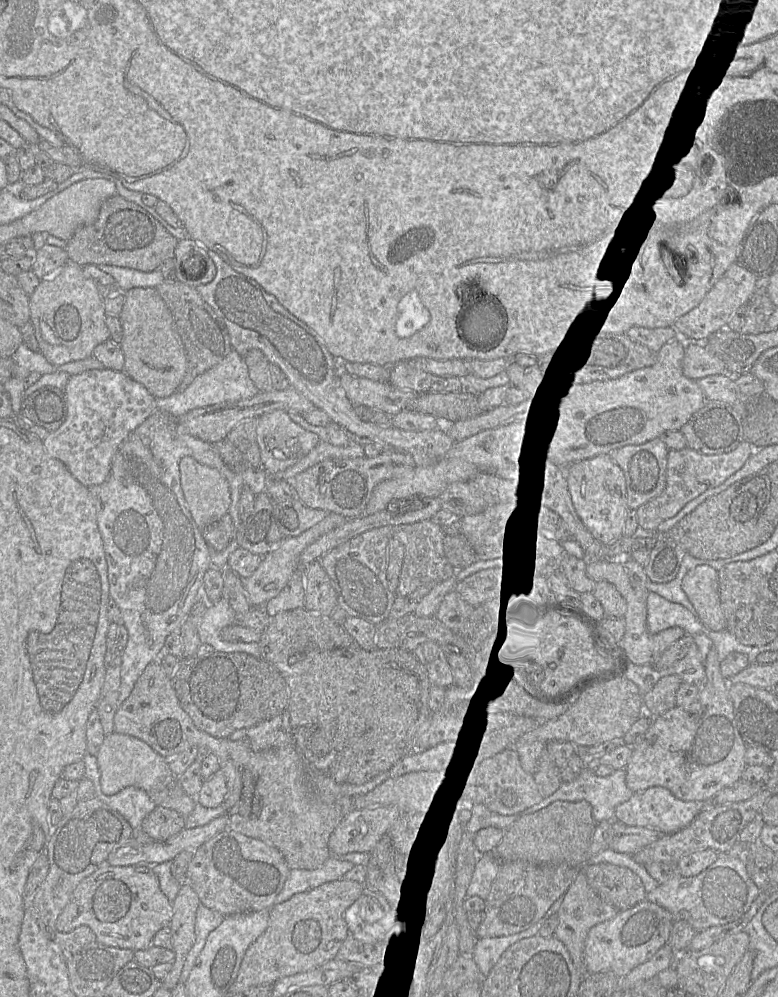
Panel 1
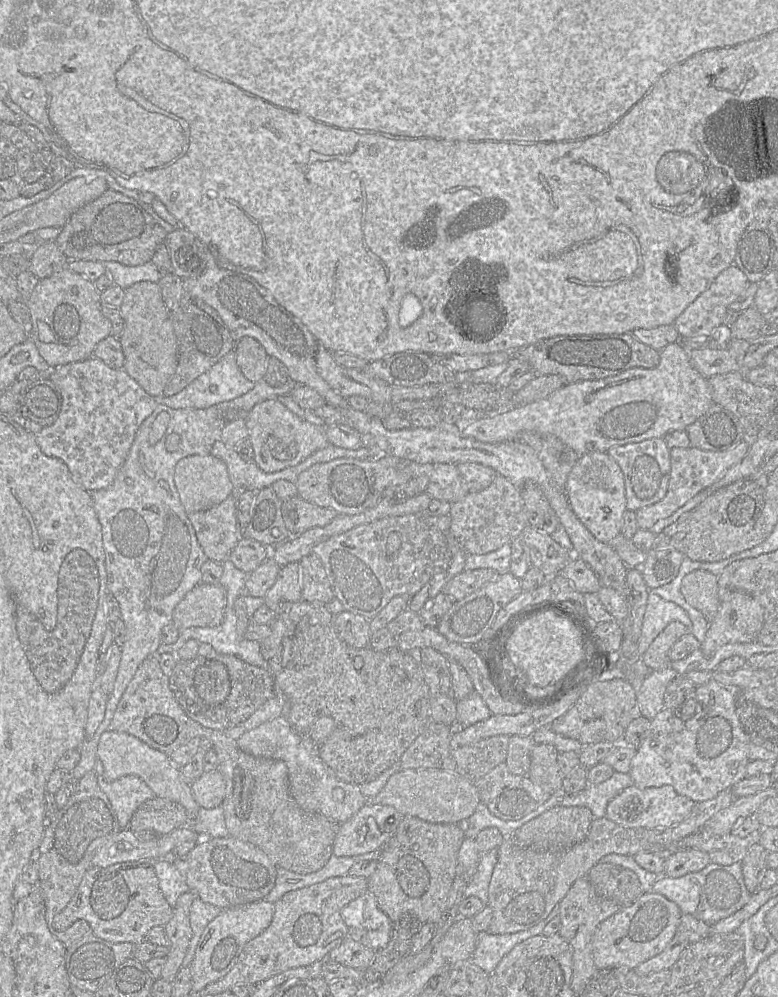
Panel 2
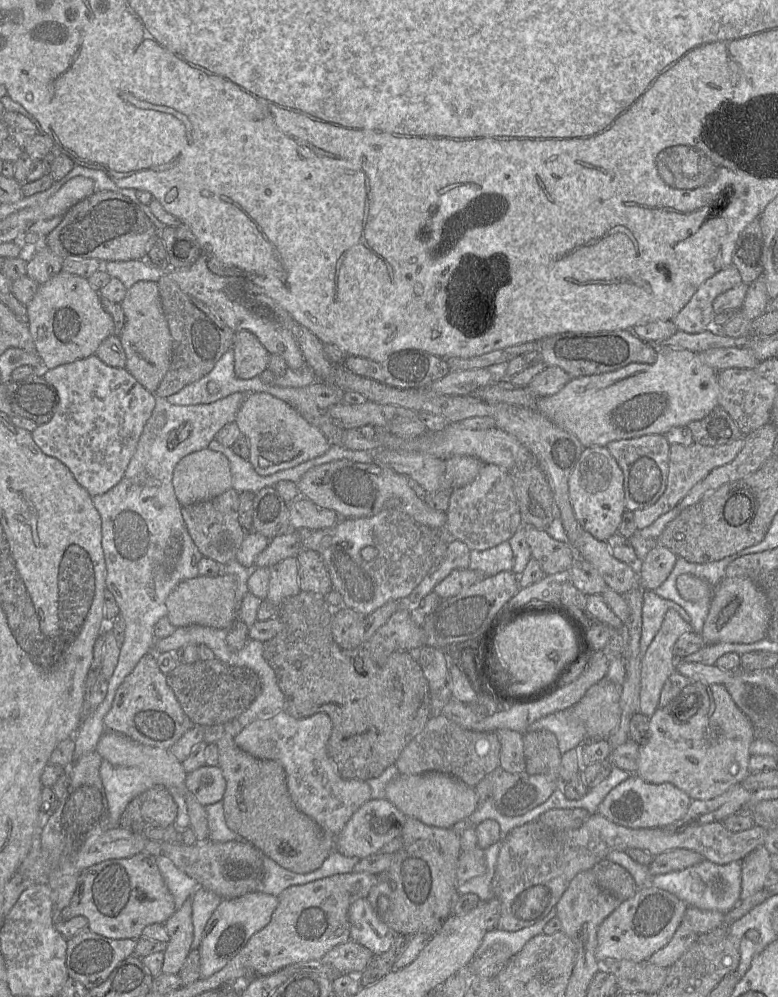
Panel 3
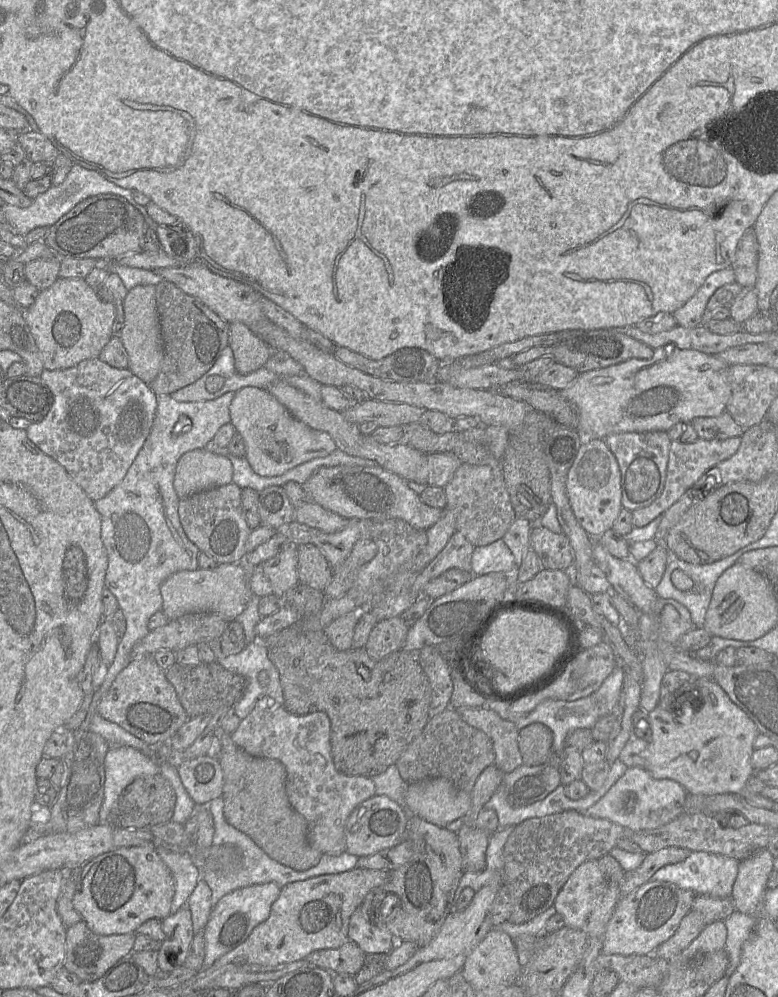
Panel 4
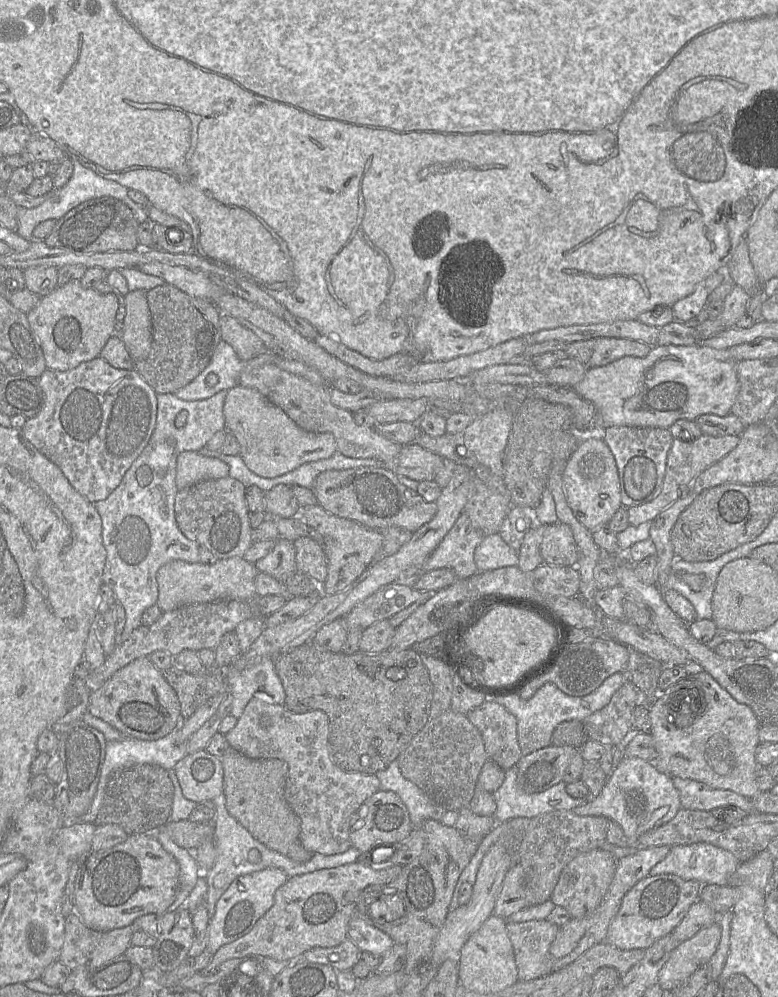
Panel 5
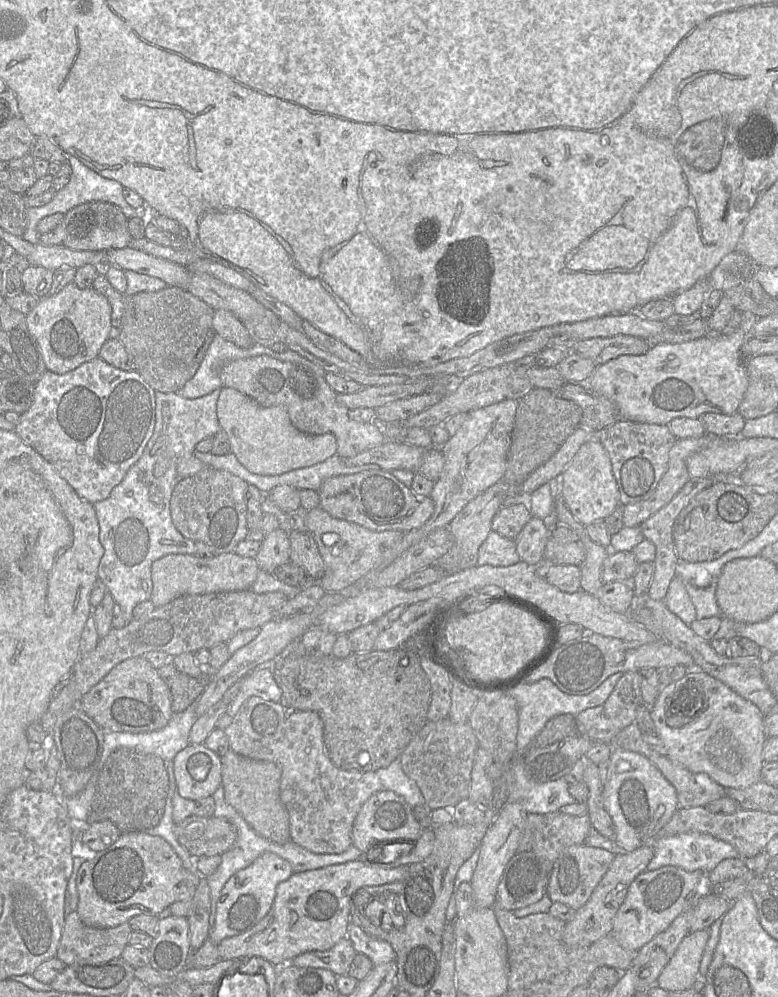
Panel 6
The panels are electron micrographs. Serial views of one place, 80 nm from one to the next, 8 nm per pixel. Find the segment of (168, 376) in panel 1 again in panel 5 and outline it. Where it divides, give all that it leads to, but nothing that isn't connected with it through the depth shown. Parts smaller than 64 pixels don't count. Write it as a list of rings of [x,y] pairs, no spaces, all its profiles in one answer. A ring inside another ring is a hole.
[[[138,289],[125,295],[126,314],[119,334],[134,364],[148,357],[152,345],[152,319],[146,292]]]

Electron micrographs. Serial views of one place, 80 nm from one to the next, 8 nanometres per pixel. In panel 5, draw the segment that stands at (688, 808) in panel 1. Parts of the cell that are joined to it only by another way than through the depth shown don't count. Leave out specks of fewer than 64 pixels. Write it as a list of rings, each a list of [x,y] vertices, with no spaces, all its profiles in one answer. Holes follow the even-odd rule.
[[[624,756],[600,794],[572,811],[579,816],[603,816],[613,820],[622,828],[628,846],[637,846],[642,834],[666,824],[681,808],[679,791],[671,776],[661,772],[654,762]]]

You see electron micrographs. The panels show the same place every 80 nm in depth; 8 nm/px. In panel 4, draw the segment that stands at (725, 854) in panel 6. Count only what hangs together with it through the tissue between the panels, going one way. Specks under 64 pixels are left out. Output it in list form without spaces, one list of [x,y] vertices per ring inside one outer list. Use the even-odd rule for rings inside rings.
[[[694,851],[682,862],[669,864],[657,870],[651,880],[668,882],[680,889],[693,891],[696,895],[729,898],[732,894],[740,861],[717,854]]]

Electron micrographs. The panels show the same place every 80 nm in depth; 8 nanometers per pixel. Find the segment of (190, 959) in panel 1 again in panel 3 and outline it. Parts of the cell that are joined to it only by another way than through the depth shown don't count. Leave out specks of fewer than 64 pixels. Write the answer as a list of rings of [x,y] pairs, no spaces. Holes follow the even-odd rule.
[[[197,887],[193,893],[192,923],[194,937],[191,950],[199,949],[206,925],[222,900],[221,897],[203,887]]]

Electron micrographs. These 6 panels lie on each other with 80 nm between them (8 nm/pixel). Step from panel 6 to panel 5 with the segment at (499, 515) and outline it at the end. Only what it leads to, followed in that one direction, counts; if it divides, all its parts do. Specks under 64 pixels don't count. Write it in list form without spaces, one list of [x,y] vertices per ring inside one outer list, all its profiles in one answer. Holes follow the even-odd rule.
[[[512,506],[501,525],[499,534],[518,553],[525,534],[535,525],[537,525],[535,509]]]

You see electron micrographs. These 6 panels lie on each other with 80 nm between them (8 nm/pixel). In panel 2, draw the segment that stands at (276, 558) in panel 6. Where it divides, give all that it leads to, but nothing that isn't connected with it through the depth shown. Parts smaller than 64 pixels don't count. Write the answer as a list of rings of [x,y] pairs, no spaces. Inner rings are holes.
[[[291,562],[281,567],[276,581],[264,596],[265,605],[277,611],[285,602],[302,600],[301,567],[298,562]]]

